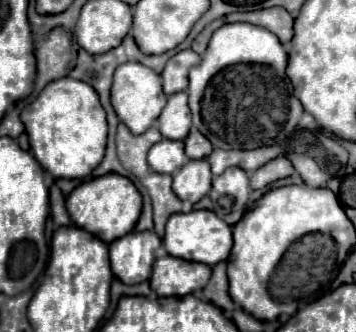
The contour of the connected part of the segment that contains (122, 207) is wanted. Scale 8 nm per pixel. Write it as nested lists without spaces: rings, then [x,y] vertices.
[[[107,173],[77,185],[67,195],[67,211],[77,227],[93,233],[95,237],[101,237],[101,241],[105,243],[111,243],[117,237],[123,237],[125,233],[133,231],[141,215],[141,195],[127,177],[117,173]]]

